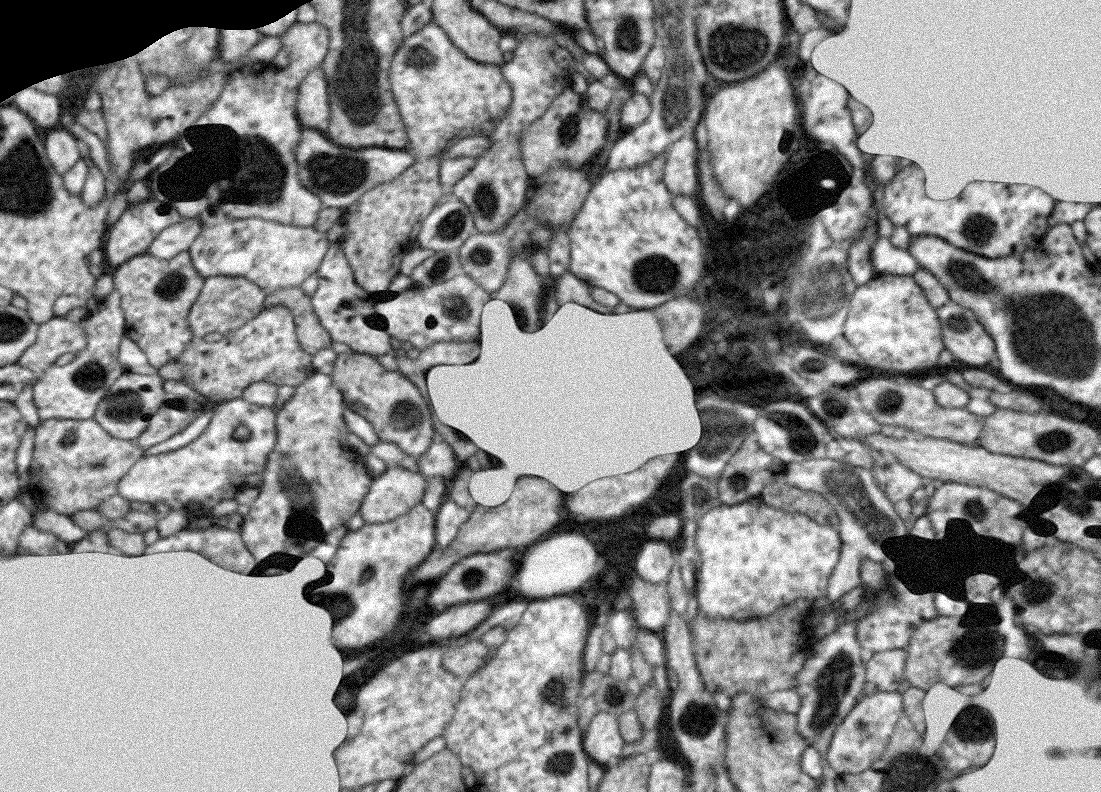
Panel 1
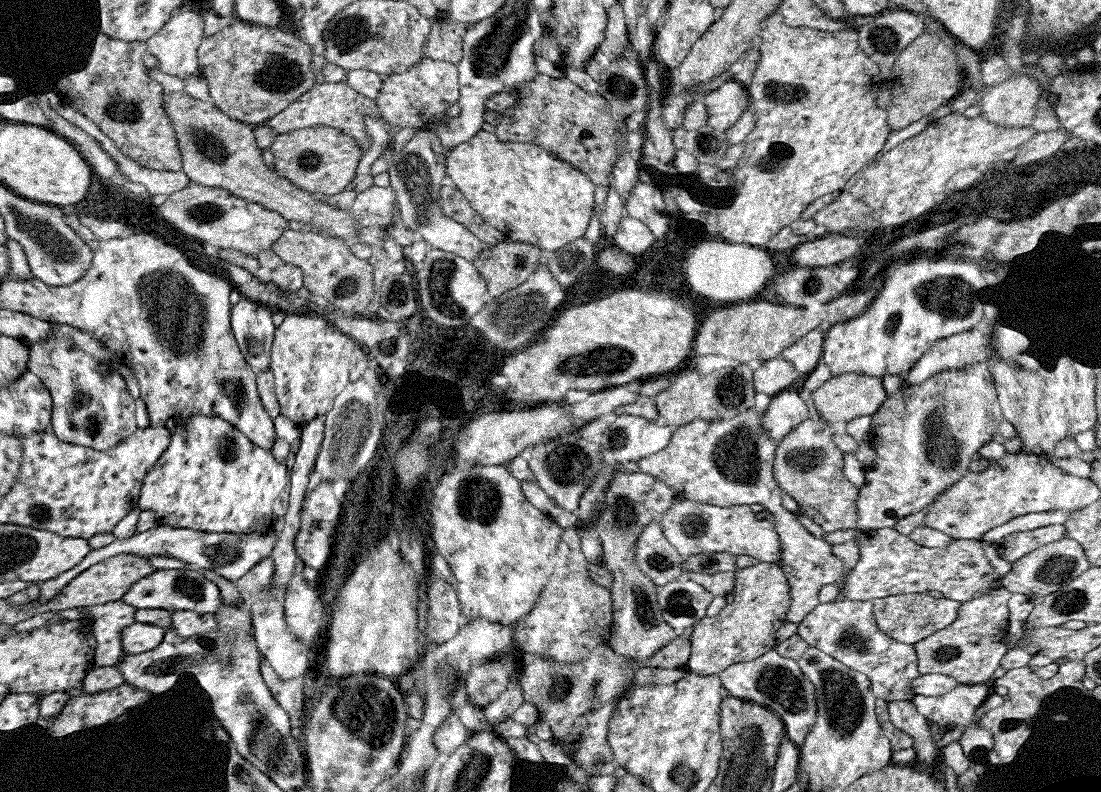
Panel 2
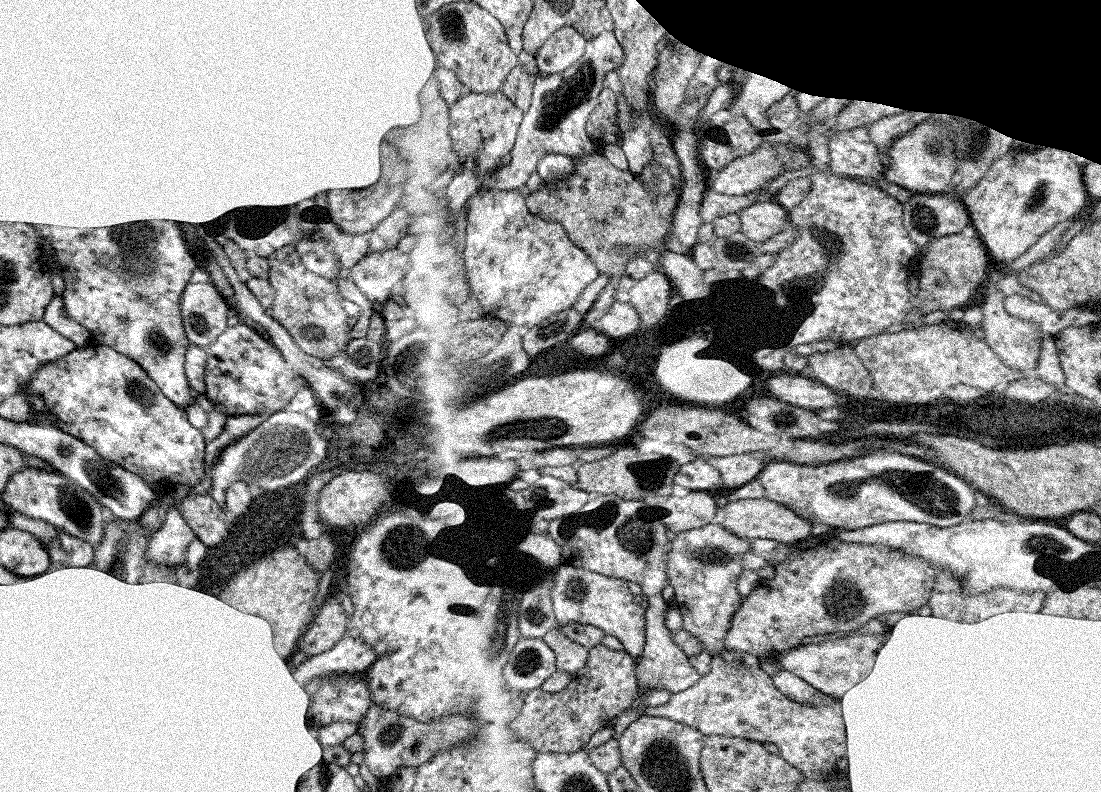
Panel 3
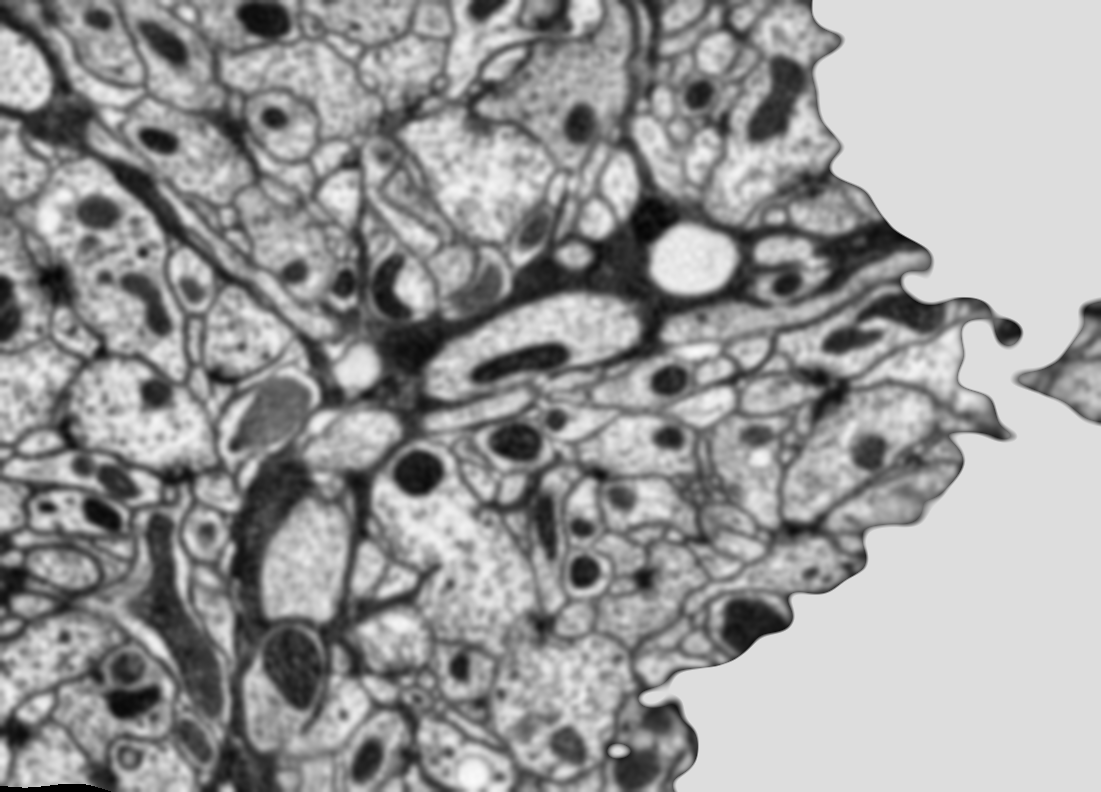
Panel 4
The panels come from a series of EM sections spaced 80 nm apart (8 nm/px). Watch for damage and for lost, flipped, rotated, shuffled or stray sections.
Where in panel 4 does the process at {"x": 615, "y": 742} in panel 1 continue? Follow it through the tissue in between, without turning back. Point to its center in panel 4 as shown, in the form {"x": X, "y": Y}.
{"x": 713, "y": 55}

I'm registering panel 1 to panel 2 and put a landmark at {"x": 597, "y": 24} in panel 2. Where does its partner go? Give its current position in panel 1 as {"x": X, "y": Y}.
{"x": 738, "y": 771}

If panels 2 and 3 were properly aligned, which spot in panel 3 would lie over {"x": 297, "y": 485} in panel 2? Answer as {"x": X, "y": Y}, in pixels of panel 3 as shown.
{"x": 207, "y": 461}

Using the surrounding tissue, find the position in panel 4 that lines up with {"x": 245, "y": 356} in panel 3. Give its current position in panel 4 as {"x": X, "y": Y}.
{"x": 238, "y": 316}

